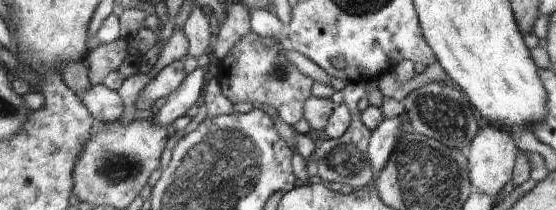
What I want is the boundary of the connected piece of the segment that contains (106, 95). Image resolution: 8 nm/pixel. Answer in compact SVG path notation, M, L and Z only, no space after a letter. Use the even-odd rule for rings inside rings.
M103 84L86 89L83 101L99 124L113 123L125 111L123 100L118 92L109 90Z

